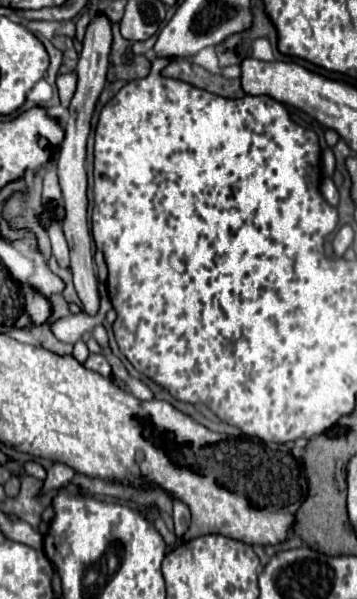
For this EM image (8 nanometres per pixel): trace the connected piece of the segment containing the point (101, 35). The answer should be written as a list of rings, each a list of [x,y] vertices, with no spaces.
[[[96,16],[96,20],[88,26],[86,36],[84,36],[84,46],[80,52],[80,62],[78,62],[78,88],[76,94],[70,102],[70,118],[64,126],[66,138],[60,146],[58,154],[58,164],[56,164],[56,174],[60,180],[62,188],[62,208],[66,210],[64,214],[64,234],[68,240],[70,248],[70,270],[74,274],[74,286],[76,292],[84,304],[84,312],[94,316],[100,306],[98,298],[98,280],[94,276],[94,258],[90,250],[90,228],[88,228],[88,180],[86,180],[86,138],[90,132],[90,118],[94,104],[106,84],[106,72],[108,72],[108,54],[110,54],[110,44],[112,44],[112,26],[104,16]]]

